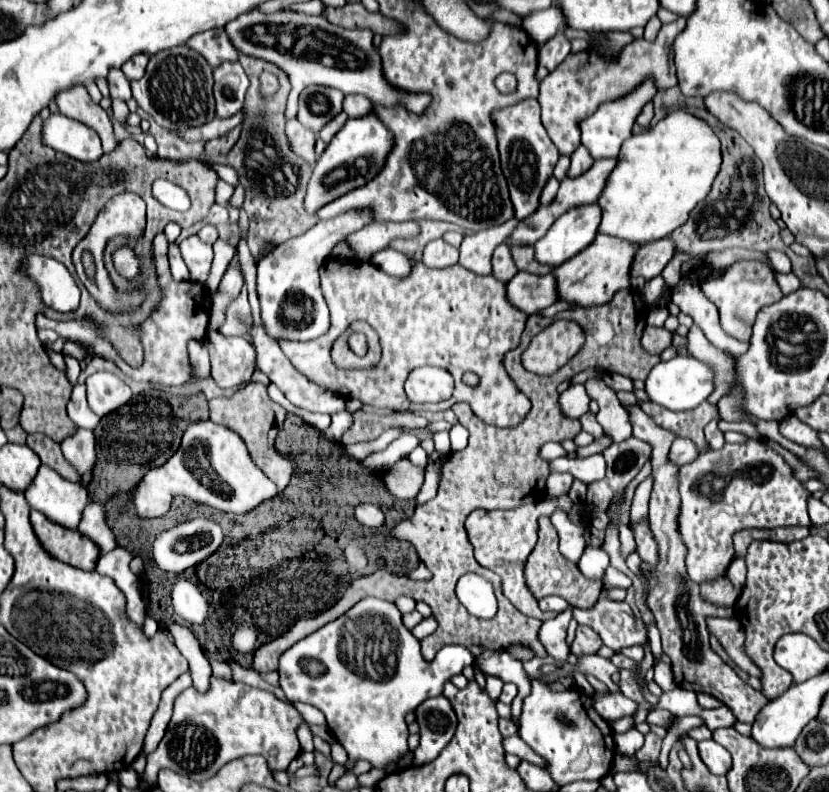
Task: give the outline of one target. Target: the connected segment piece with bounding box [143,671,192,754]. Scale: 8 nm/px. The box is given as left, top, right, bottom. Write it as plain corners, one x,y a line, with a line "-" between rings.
187,671
163,691
158,709
150,721
150,726
144,739
143,750
145,754
153,752
159,745
163,735
165,735
169,719
171,719
169,711
173,709
173,699
181,693
181,689
185,689
189,685
192,685
192,678
190,671

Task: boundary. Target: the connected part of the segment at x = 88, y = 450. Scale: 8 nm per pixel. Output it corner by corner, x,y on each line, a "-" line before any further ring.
75,429
75,433
61,443
61,449
65,459
79,473
85,473
95,465
95,437
89,429

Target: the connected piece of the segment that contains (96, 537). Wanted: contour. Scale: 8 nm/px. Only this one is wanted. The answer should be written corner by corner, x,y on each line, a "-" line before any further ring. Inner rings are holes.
101,503
87,505
85,507
83,517
81,517
81,523
79,523
77,529
83,535
91,537
101,547
101,553
107,553
107,551
111,551
111,549
117,547
115,537
113,537
113,531
105,523
105,511
103,511

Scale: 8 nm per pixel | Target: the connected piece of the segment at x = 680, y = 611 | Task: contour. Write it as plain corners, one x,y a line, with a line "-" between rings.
639,405
629,409
631,415
631,425
633,425
633,435
637,439
643,439
651,445
651,465
653,465
653,491
649,499
649,529
653,529
653,537
659,545
659,561
657,569
649,573
649,565
641,563
641,571
647,579
649,595
647,595
647,605
657,621
657,627
661,631
661,641
663,641
663,651
669,655
671,665
673,665
673,677
675,683
683,689
689,691
703,691
709,693
725,704
737,717
737,721
743,723
753,723
757,713
767,705
767,699
755,691
749,683
745,683
733,667
729,667
709,645
709,631
703,627
707,625
709,615
723,615
729,613
729,609
715,607
707,601
701,599
699,595
699,585
689,581
685,577
685,543
681,541
681,535
677,533
677,513
681,509
681,497
677,489
677,467
669,459
669,447
675,439
673,433
667,429
661,429
655,425
655,421
641,411

